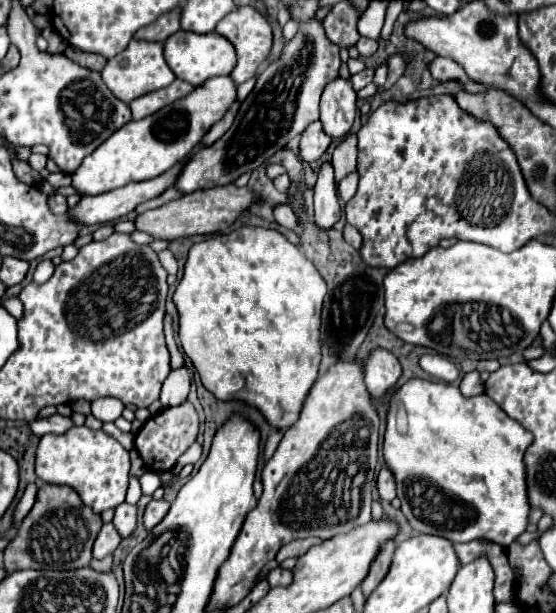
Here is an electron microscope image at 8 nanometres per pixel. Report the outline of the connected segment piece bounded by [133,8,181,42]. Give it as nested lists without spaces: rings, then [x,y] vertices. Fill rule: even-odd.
[[[175,8],[175,12],[159,16],[153,24],[139,28],[133,38],[147,40],[147,42],[165,42],[171,34],[175,34],[179,30],[179,12],[181,12],[181,8]]]

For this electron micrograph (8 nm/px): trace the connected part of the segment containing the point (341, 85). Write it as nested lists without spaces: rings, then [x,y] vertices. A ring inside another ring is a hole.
[[[337,76],[321,94],[321,122],[323,130],[331,138],[343,138],[349,134],[357,110],[357,94],[351,80]]]

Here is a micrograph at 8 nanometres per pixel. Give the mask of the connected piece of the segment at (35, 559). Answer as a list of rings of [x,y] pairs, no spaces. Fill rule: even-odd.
[[[39,482],[39,494],[33,510],[23,518],[17,538],[3,552],[7,572],[15,570],[77,570],[91,560],[93,542],[103,526],[101,514],[85,506],[71,486],[53,486]]]

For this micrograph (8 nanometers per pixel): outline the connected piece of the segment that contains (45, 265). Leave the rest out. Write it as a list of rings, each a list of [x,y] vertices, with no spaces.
[[[41,260],[41,262],[37,264],[35,272],[33,272],[33,282],[35,282],[35,284],[43,284],[43,282],[47,282],[47,280],[51,278],[53,270],[55,270],[55,266],[51,264],[51,260]]]

